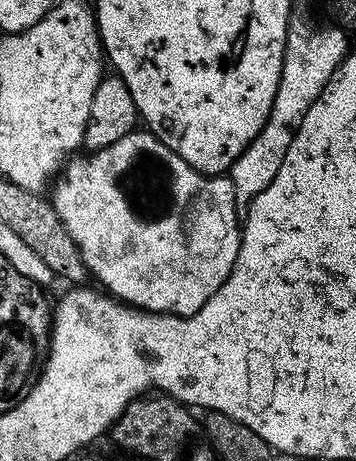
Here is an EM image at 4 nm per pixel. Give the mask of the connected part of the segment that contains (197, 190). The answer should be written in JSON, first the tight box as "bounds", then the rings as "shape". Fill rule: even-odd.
{"bounds":[50,129,242,315],"shape":[[[135,129],[98,152],[84,153],[79,157],[69,158],[59,172],[55,183],[56,188],[53,189],[52,195],[50,194],[52,208],[56,210],[58,217],[66,225],[70,237],[74,237],[74,245],[78,245],[89,272],[100,278],[99,286],[120,302],[131,303],[133,307],[140,307],[144,311],[157,311],[163,315],[193,315],[198,313],[198,309],[202,309],[202,305],[206,305],[206,301],[210,301],[210,297],[214,297],[214,293],[218,293],[226,277],[230,277],[238,257],[242,230],[241,220],[236,214],[236,194],[231,178],[204,175],[201,171],[195,171],[190,165],[186,165],[186,161],[182,161],[182,157],[178,157],[178,153],[162,145],[162,141],[157,139],[151,131]]]}

